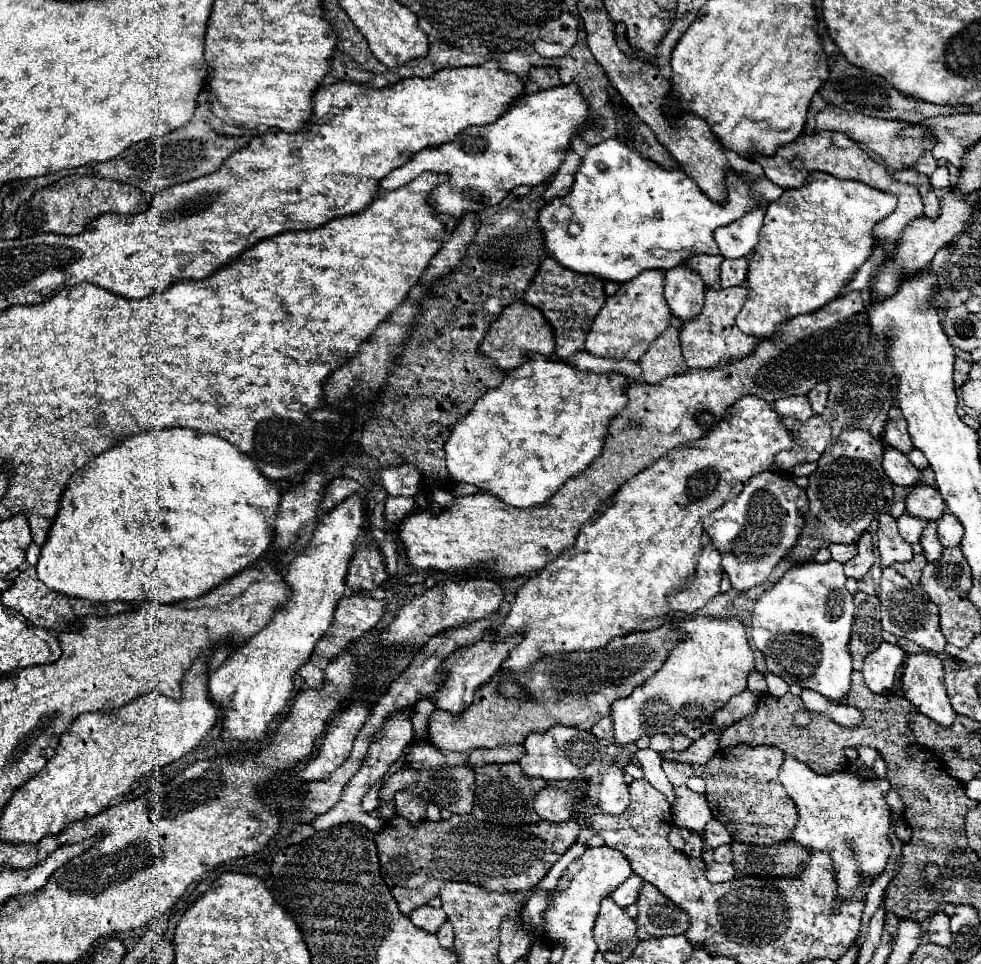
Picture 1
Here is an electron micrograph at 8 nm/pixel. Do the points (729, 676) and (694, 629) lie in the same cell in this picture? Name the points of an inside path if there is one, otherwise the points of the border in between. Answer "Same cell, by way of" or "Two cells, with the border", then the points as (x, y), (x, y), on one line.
Same cell, by way of (712, 653)

